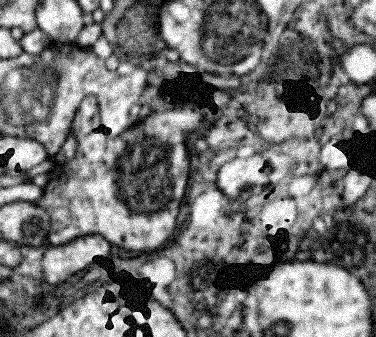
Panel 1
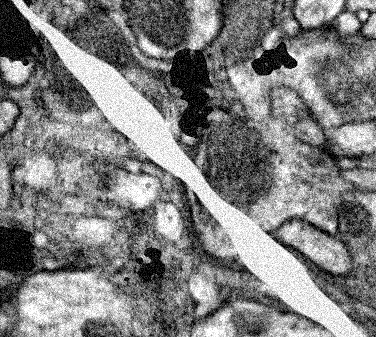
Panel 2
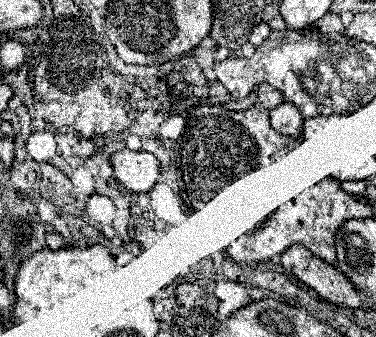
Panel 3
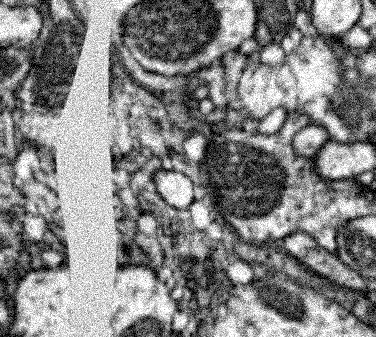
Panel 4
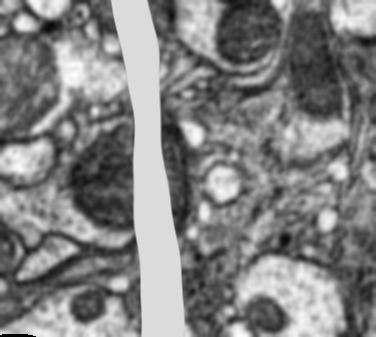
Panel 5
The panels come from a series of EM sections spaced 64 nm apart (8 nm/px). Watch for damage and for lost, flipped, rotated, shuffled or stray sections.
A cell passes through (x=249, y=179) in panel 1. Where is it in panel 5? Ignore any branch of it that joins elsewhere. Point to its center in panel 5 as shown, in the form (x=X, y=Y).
(x=222, y=185)

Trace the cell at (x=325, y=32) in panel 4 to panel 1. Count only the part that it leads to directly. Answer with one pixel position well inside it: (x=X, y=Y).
(x=57, y=16)

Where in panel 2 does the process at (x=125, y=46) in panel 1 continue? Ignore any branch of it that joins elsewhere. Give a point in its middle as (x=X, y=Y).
(x=245, y=17)

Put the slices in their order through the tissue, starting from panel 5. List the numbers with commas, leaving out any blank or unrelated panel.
5, 4, 3, 2, 1

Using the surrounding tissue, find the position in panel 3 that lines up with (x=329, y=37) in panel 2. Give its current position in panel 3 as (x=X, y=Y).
(x=313, y=39)

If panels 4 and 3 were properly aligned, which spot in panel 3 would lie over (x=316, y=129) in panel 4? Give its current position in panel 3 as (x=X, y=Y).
(x=287, y=106)

